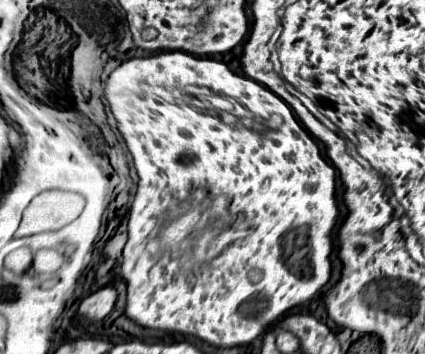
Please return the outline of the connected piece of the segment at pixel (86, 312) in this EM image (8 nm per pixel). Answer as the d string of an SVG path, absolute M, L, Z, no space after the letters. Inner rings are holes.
M105 286L95 294L87 296L81 302L79 312L91 320L103 320L113 310L115 302L117 302L117 290L113 286Z

